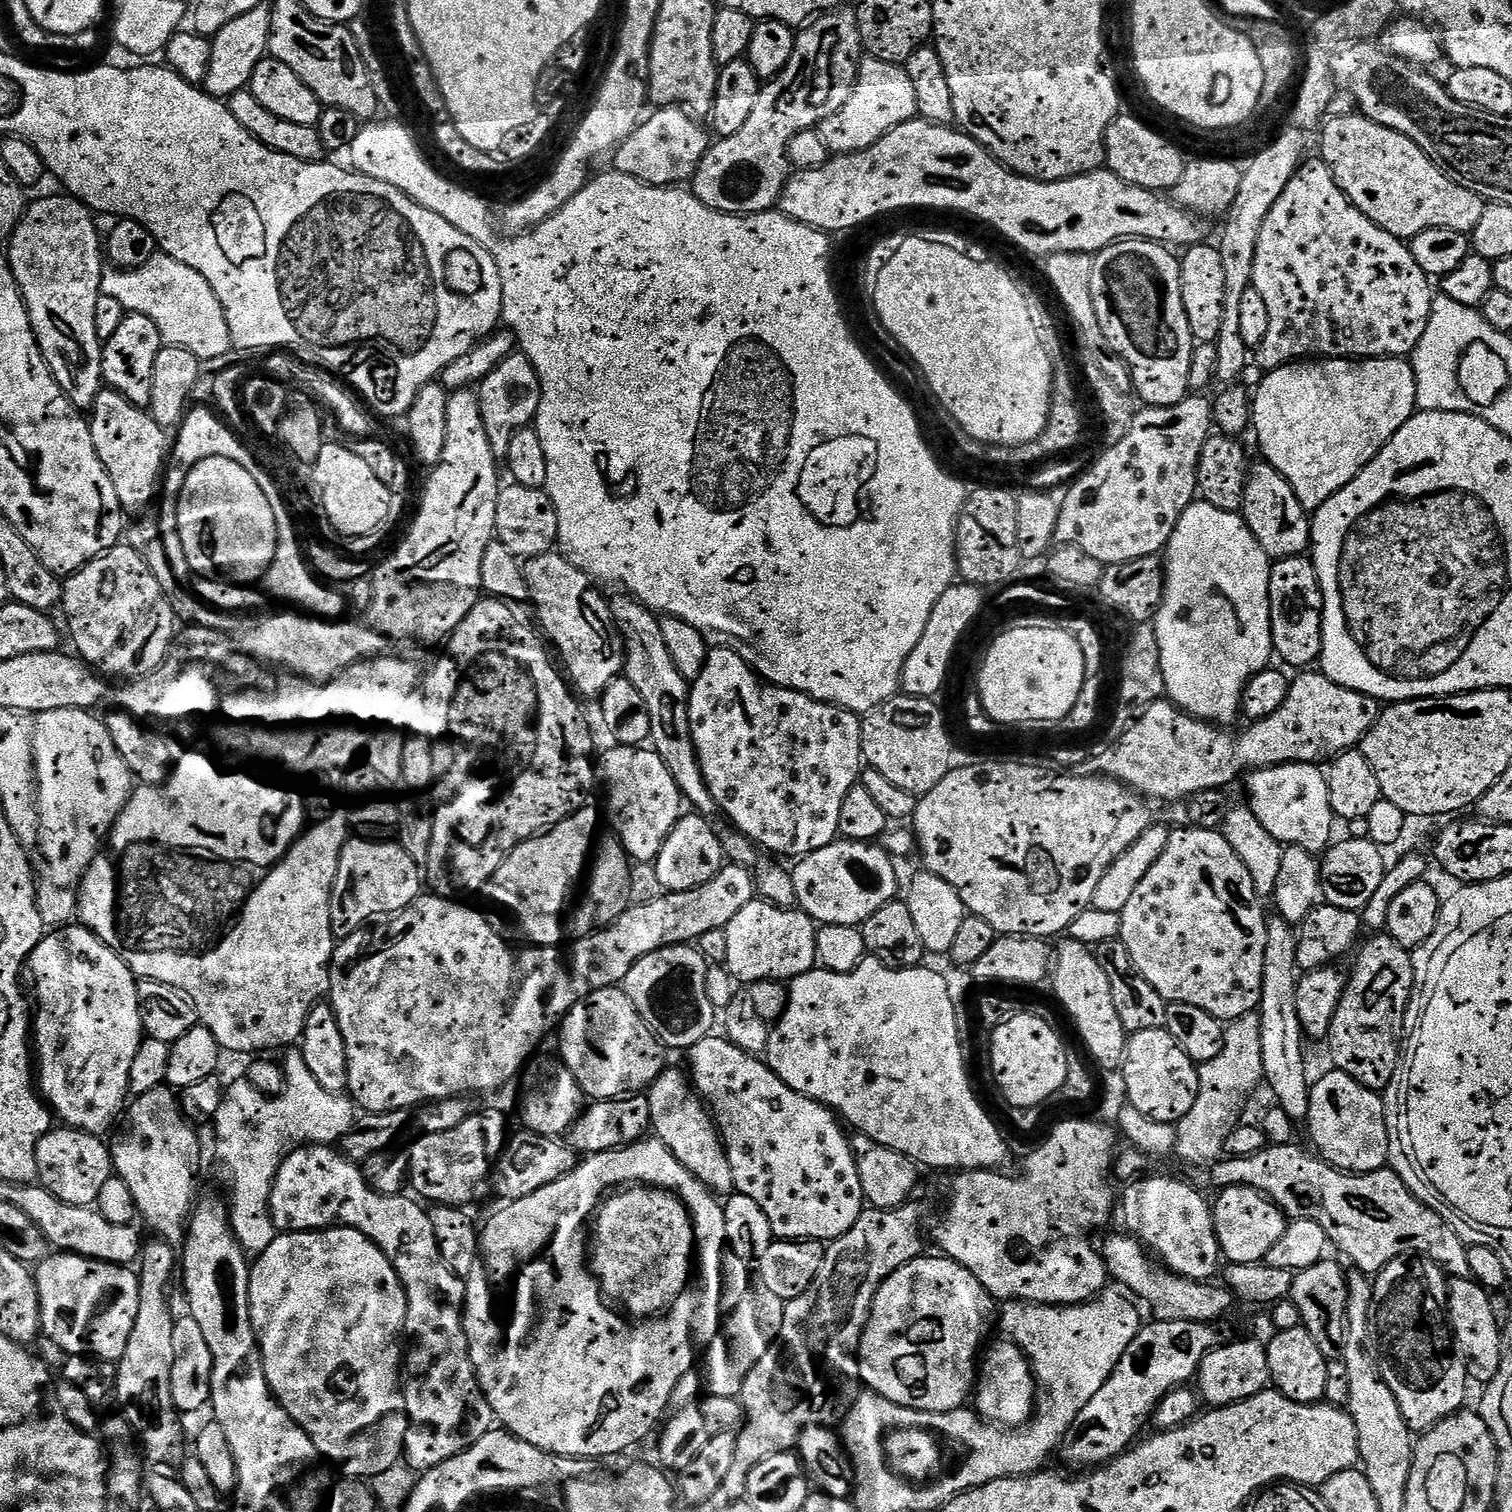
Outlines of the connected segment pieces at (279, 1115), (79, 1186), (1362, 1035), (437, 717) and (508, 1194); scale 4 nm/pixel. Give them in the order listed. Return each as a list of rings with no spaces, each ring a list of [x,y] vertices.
[[[289,1051],[287,1053],[289,1056],[285,1058],[284,1062],[282,1061],[282,1069],[286,1077],[286,1087],[280,1095],[268,1095],[257,1089],[247,1078],[241,1078],[241,1080],[234,1081],[232,1085],[230,1083],[227,1085],[224,1101],[222,1102],[222,1106],[218,1106],[218,1114],[214,1121],[214,1127],[216,1127],[216,1160],[220,1163],[220,1172],[224,1175],[224,1180],[228,1183],[229,1188],[228,1196],[226,1195],[226,1203],[228,1205],[228,1218],[232,1222],[232,1234],[235,1236],[237,1242],[244,1247],[245,1253],[252,1258],[260,1257],[266,1250],[266,1246],[270,1246],[270,1242],[274,1242],[278,1235],[274,1222],[272,1221],[270,1194],[272,1193],[272,1187],[276,1181],[278,1170],[282,1166],[282,1162],[285,1158],[288,1157],[289,1152],[297,1146],[311,1146],[314,1144],[323,1144],[325,1146],[339,1145],[341,1141],[343,1141],[344,1135],[353,1128],[358,1119],[358,1109],[355,1100],[347,1094],[327,1092],[324,1087],[318,1083],[317,1079],[314,1078],[314,1074],[310,1074],[310,1069],[306,1066],[306,1062],[302,1058],[300,1051],[292,1051]]]
[[[67,1126],[53,1127],[38,1142],[36,1151],[36,1174],[39,1183],[62,1202],[70,1206],[87,1208],[95,1205],[98,1193],[106,1178],[114,1174],[112,1154],[107,1143],[103,1144],[99,1135],[79,1132]]]
[[[1376,934],[1373,940],[1368,940],[1364,944],[1364,949],[1356,956],[1356,965],[1351,965],[1350,975],[1348,977],[1348,985],[1342,994],[1342,1002],[1338,1002],[1338,1014],[1334,1014],[1334,1022],[1332,1029],[1328,1031],[1326,1041],[1327,1047],[1332,1047],[1332,1060],[1337,1069],[1346,1074],[1350,1074],[1362,1086],[1373,1090],[1384,1090],[1384,1087],[1391,1082],[1396,1076],[1396,1063],[1400,1060],[1400,1039],[1404,1036],[1404,1015],[1408,1012],[1408,999],[1412,996],[1412,983],[1418,980],[1418,973],[1412,969],[1413,953],[1409,949],[1403,948],[1398,942],[1394,942],[1394,938],[1387,934]]]
[[[499,598],[477,600],[476,605],[470,610],[470,614],[466,614],[466,618],[462,618],[460,625],[448,637],[446,641],[448,653],[437,662],[436,669],[433,670],[429,678],[427,675],[426,683],[422,688],[422,692],[428,695],[428,720],[432,723],[432,732],[430,731],[431,739],[434,741],[432,757],[434,758],[434,770],[438,777],[434,788],[435,791],[440,791],[437,796],[434,796],[436,803],[432,813],[434,838],[430,838],[430,854],[426,865],[427,883],[428,880],[432,883],[431,891],[437,896],[452,898],[457,895],[455,892],[480,892],[483,888],[485,891],[491,885],[496,871],[503,866],[506,858],[519,844],[532,840],[542,832],[547,832],[555,824],[562,823],[567,816],[573,816],[574,813],[580,811],[585,807],[587,800],[584,799],[591,794],[592,787],[595,784],[597,787],[598,784],[598,764],[594,756],[592,760],[592,751],[596,748],[595,742],[592,741],[592,728],[588,725],[588,720],[584,717],[579,702],[575,700],[577,697],[574,695],[565,673],[558,667],[545,637],[538,631],[533,617],[532,620],[528,617],[528,612],[524,607],[523,603],[514,600]]]
[[[520,1130],[513,1140],[511,1137],[505,1143],[503,1152],[495,1161],[490,1185],[501,1196],[501,1201],[521,1200],[526,1194],[534,1194],[534,1190],[542,1190],[542,1186],[550,1186],[550,1182],[558,1182],[558,1178],[566,1178],[577,1163],[578,1153],[568,1145],[567,1139]]]

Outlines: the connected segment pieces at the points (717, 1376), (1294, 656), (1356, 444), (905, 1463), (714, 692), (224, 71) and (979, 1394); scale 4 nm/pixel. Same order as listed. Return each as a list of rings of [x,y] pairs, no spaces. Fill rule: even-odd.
[[[757,1283],[750,1298],[744,1299],[725,1319],[720,1335],[715,1336],[706,1349],[708,1357],[704,1360],[704,1376],[708,1379],[707,1391],[711,1395],[739,1397],[746,1374],[754,1370],[758,1358],[766,1354],[782,1330],[785,1303],[782,1298],[766,1290],[764,1284]]]
[[[1307,555],[1288,556],[1272,564],[1270,574],[1270,622],[1272,623],[1272,646],[1277,657],[1289,664],[1289,669],[1304,670],[1315,665],[1324,649],[1324,599],[1318,582],[1316,566]]]
[[[1304,358],[1273,368],[1251,397],[1251,431],[1264,451],[1263,459],[1273,464],[1290,482],[1298,502],[1309,510],[1323,506],[1338,490],[1345,488],[1369,462],[1388,445],[1390,438],[1409,418],[1416,415],[1416,374],[1407,359]]]
[[[904,1424],[904,1426],[888,1426],[884,1432],[880,1432],[880,1452],[882,1452],[882,1466],[888,1474],[892,1474],[896,1480],[906,1484],[910,1490],[926,1492],[928,1490],[928,1470],[934,1476],[946,1476],[948,1480],[962,1472],[962,1468],[968,1464],[970,1456],[976,1454],[970,1450],[970,1446],[960,1440],[958,1436],[946,1434],[944,1430],[928,1424]]]
[[[709,647],[708,661],[698,674],[698,678],[691,681],[688,694],[688,709],[690,710],[690,730],[694,738],[696,753],[702,766],[702,774],[706,778],[706,786],[715,798],[716,805],[721,813],[732,819],[733,826],[739,833],[747,836],[753,843],[765,852],[777,852],[780,856],[799,858],[807,856],[814,850],[822,850],[826,846],[836,843],[840,836],[840,815],[842,804],[846,802],[846,794],[858,783],[862,776],[862,769],[866,761],[862,750],[862,730],[864,729],[861,717],[857,713],[840,708],[836,704],[827,704],[807,696],[793,688],[783,688],[777,684],[765,682],[755,667],[751,668],[732,648]]]
[[[262,2],[250,14],[242,14],[242,18],[234,18],[216,36],[211,37],[212,53],[210,54],[210,70],[202,85],[209,96],[227,98],[235,92],[243,92],[252,83],[252,75],[258,62],[265,59],[268,52],[268,35],[272,10],[267,3]]]
[[[1003,1339],[997,1344],[989,1343],[979,1361],[974,1408],[985,1421],[1001,1426],[1019,1426],[1028,1423],[1034,1415],[1038,1385],[1032,1374],[1032,1363],[1024,1355],[1024,1349],[1011,1339]]]

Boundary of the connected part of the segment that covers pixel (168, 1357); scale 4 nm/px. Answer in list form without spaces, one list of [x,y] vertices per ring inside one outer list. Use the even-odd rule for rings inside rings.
[[[152,1238],[152,1241],[145,1243],[140,1249],[140,1259],[138,1261],[138,1275],[140,1277],[140,1285],[138,1286],[138,1318],[134,1318],[134,1330],[130,1330],[130,1342],[126,1342],[126,1350],[122,1354],[122,1358],[116,1364],[116,1390],[114,1393],[114,1400],[120,1403],[123,1419],[128,1421],[128,1427],[132,1429],[133,1433],[140,1436],[139,1447],[142,1449],[143,1455],[148,1456],[156,1464],[173,1464],[179,1465],[186,1455],[184,1449],[184,1428],[180,1425],[182,1414],[174,1406],[174,1394],[170,1394],[170,1370],[174,1370],[174,1326],[176,1325],[176,1316],[172,1312],[172,1304],[168,1301],[168,1287],[172,1284],[172,1275],[178,1272],[178,1252],[177,1249],[171,1248],[168,1243],[159,1238]]]

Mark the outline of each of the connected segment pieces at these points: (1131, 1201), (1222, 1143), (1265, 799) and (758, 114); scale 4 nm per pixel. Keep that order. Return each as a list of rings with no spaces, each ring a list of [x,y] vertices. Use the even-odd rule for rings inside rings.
[[[1148,1176],[1137,1178],[1127,1185],[1122,1192],[1122,1208],[1124,1204],[1124,1224],[1129,1233],[1135,1236],[1159,1263],[1172,1272],[1186,1277],[1188,1280],[1208,1282],[1222,1264],[1220,1243],[1212,1221],[1213,1205],[1204,1201],[1204,1196],[1196,1188],[1191,1188],[1184,1180],[1175,1180],[1172,1176]]]
[[[1259,1011],[1247,1012],[1231,1021],[1224,1030],[1224,1049],[1218,1058],[1199,1065],[1200,1090],[1194,1110],[1176,1123],[1175,1159],[1188,1164],[1208,1164],[1212,1166],[1225,1155],[1226,1138],[1242,1123],[1240,1115],[1248,1104],[1248,1099],[1256,1092],[1256,1087],[1264,1080],[1262,1058],[1262,1030]]]
[[[1275,764],[1273,768],[1249,771],[1247,807],[1270,830],[1278,843],[1297,844],[1307,852],[1321,854],[1332,840],[1332,807],[1328,778],[1323,767],[1315,764]]]
[[[851,7],[833,8],[831,12],[825,12],[801,27],[796,32],[794,54],[790,54],[790,62],[786,62],[784,69],[761,87],[746,126],[742,126],[738,134],[719,137],[709,147],[691,178],[690,191],[706,206],[719,212],[729,212],[731,216],[755,216],[757,212],[775,209],[790,175],[790,138],[807,128],[816,128],[824,123],[827,116],[844,109],[856,85],[856,78],[860,75],[861,59],[860,31]]]

